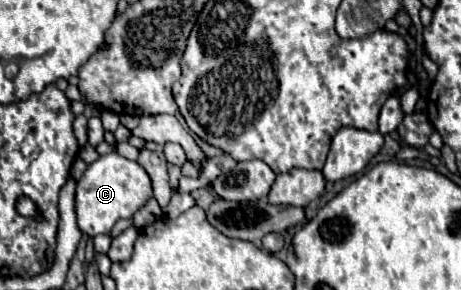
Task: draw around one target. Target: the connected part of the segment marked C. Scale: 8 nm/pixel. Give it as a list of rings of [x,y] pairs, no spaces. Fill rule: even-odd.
[[[117,152],[105,154],[97,162],[89,164],[85,174],[77,180],[77,194],[75,194],[77,224],[81,232],[87,232],[91,238],[97,234],[109,234],[109,230],[117,220],[131,218],[151,198],[153,198],[151,178],[147,176],[143,166],[119,156]]]

